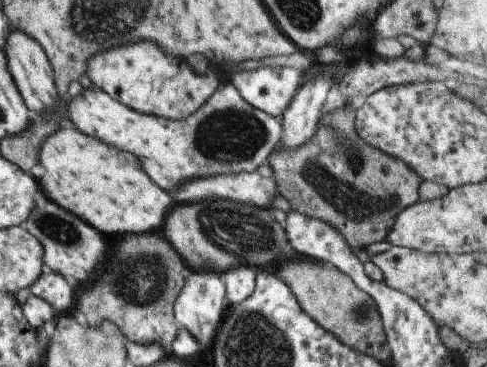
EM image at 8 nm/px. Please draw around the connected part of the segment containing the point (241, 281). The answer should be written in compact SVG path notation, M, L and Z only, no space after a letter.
M242 265L236 268L229 268L221 275L226 289L226 299L229 306L242 302L250 296L256 286L257 268Z

